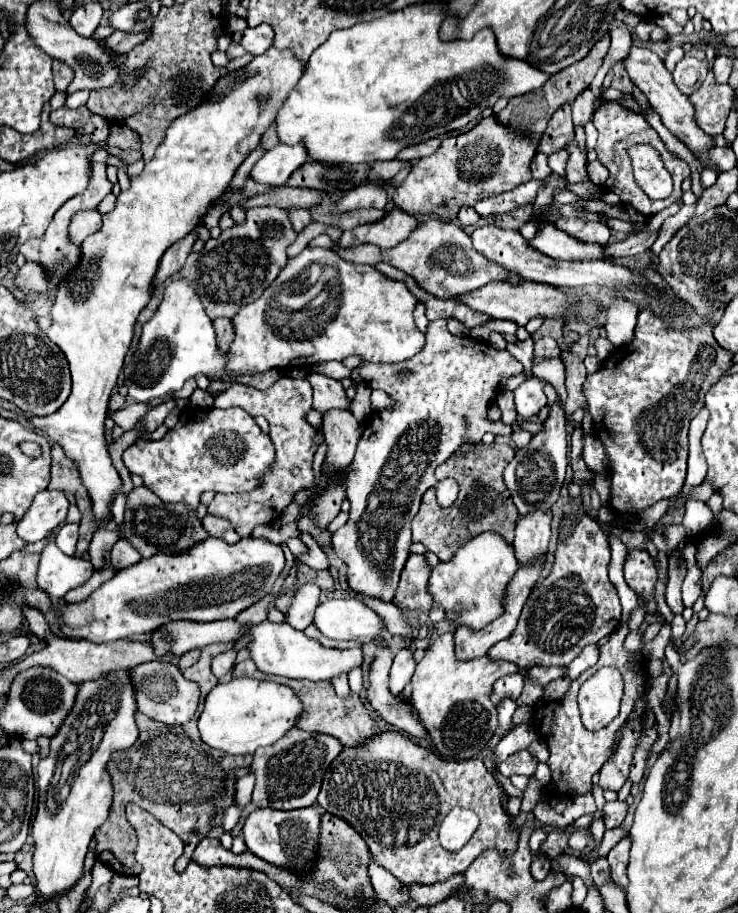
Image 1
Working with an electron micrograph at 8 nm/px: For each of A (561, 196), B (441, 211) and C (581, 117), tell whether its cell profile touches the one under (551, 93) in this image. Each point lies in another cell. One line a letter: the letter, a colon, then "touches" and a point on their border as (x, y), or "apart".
A: apart
B: touches (510, 126)
C: touches (578, 94)

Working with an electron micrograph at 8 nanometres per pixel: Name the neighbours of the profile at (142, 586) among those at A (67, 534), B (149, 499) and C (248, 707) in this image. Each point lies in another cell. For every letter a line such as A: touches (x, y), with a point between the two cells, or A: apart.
A: apart
B: touches (176, 554)
C: apart

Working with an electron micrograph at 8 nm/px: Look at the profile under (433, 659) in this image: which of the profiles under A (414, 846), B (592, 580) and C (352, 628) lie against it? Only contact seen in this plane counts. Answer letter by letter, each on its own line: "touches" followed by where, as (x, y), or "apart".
A: touches (455, 759)
B: touches (505, 659)
C: apart

